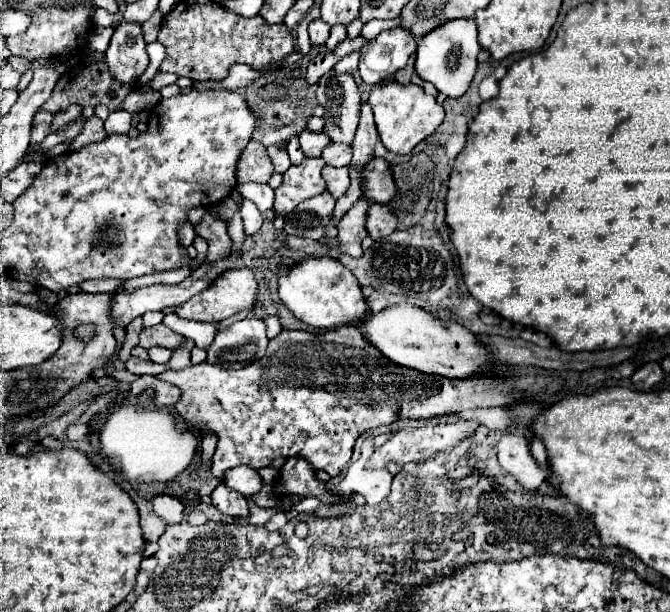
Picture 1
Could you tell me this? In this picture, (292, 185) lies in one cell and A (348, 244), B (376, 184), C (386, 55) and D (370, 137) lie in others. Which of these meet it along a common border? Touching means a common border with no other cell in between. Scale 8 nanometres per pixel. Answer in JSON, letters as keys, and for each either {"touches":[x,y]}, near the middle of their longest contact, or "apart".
{"A":"apart","B":"apart","C":"apart","D":"apart"}

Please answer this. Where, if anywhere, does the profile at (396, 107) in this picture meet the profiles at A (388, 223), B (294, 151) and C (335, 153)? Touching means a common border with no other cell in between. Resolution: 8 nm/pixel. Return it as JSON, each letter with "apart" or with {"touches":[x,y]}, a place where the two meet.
{"A":"apart","B":"apart","C":"apart"}

